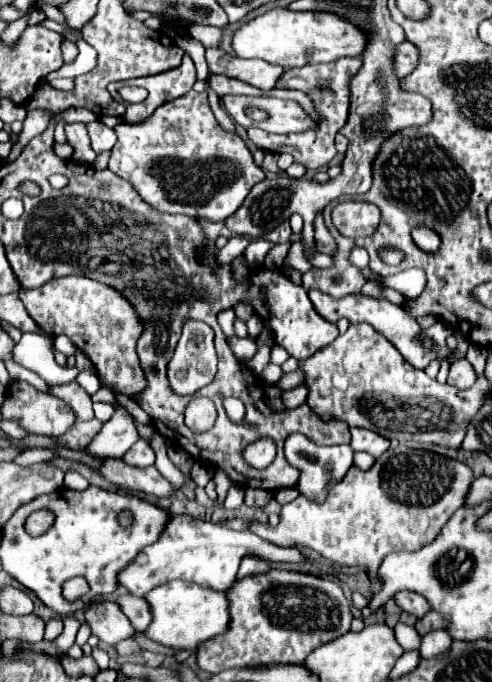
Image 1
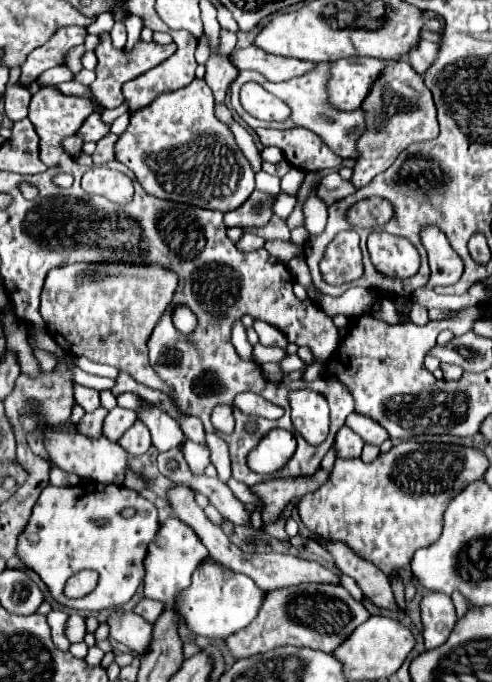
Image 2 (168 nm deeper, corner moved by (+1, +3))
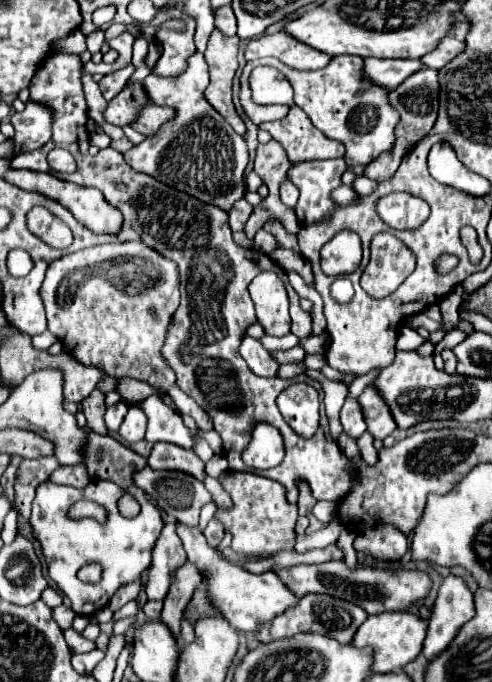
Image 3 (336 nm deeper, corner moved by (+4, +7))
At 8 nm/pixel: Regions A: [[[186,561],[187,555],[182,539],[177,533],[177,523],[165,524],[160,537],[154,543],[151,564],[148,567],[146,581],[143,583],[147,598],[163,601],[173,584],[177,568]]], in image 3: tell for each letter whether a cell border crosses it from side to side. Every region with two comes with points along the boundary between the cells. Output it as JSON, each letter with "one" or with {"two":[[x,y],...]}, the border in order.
{"A":"one"}

